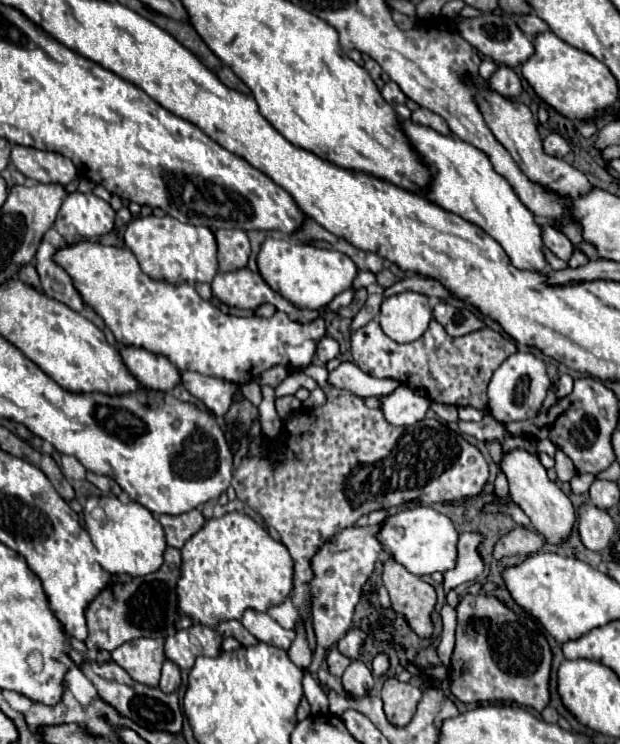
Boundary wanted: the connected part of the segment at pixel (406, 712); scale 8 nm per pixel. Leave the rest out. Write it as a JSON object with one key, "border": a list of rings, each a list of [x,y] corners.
{"border":[[[388,678],[382,686],[380,696],[384,702],[386,718],[394,726],[406,726],[416,712],[416,706],[422,698],[422,690],[410,682],[400,682],[398,678]]]}

